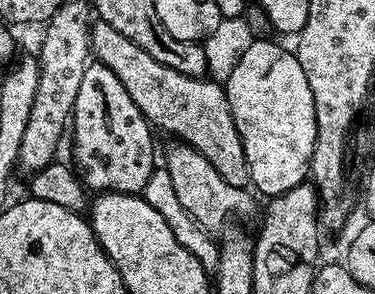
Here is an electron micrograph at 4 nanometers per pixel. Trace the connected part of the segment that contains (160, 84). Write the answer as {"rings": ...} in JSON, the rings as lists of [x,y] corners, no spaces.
{"rings":[[[96,19],[91,26],[91,55],[121,78],[121,86],[129,90],[129,98],[137,102],[137,110],[141,110],[152,129],[159,131],[160,128],[176,141],[205,154],[229,186],[252,187],[249,162],[245,162],[245,146],[241,146],[241,138],[229,110],[227,89],[220,81],[218,84],[207,76],[181,74],[181,70],[173,70],[173,66],[157,62],[153,54],[141,50],[137,42],[125,38],[121,30],[113,30],[109,22],[101,19]]]}

